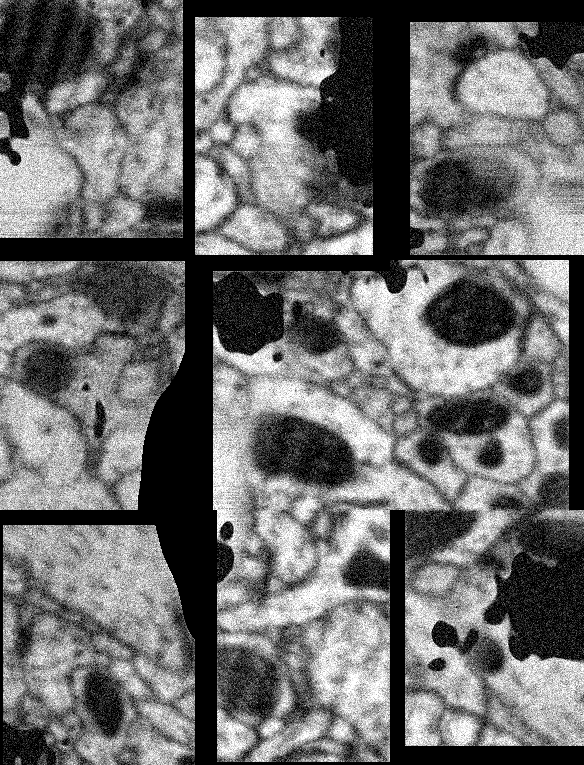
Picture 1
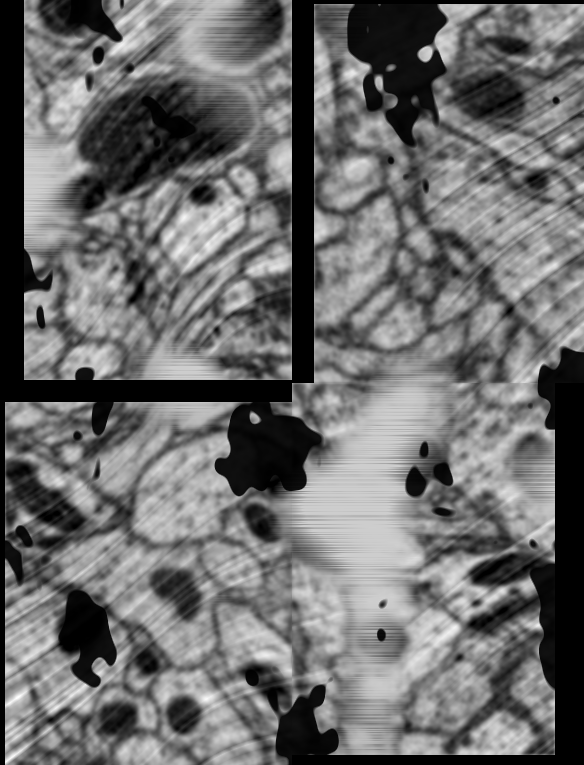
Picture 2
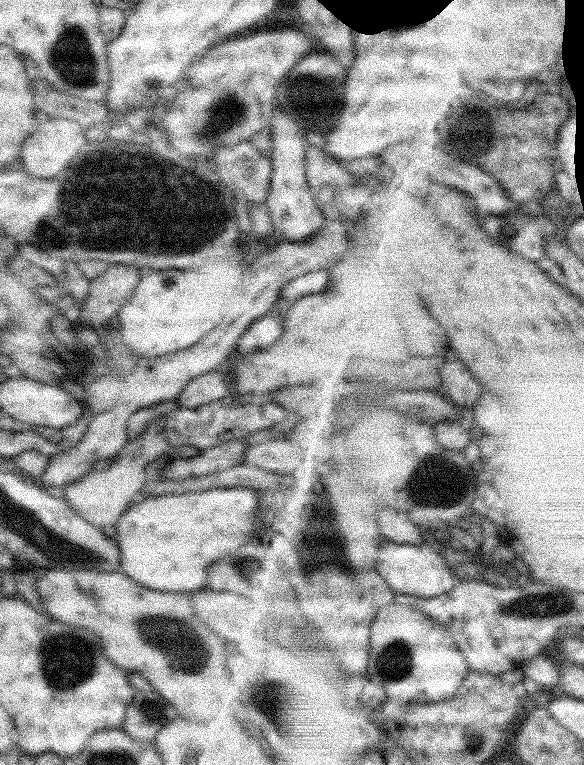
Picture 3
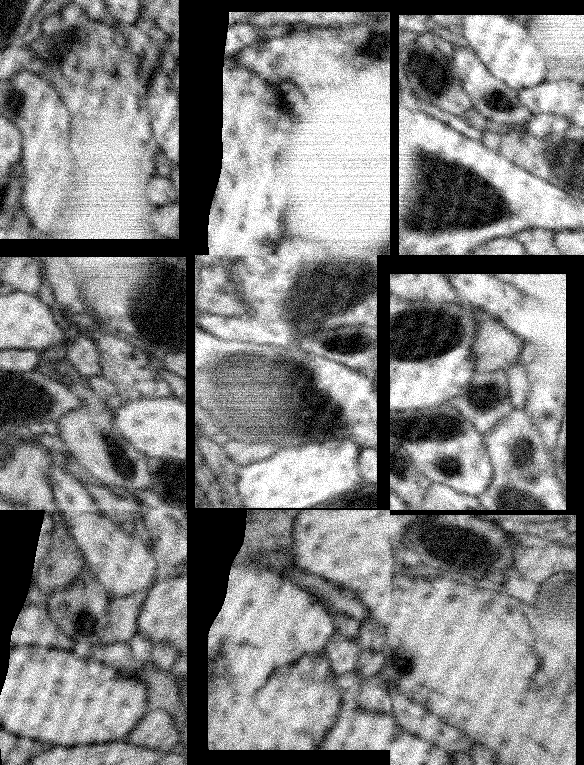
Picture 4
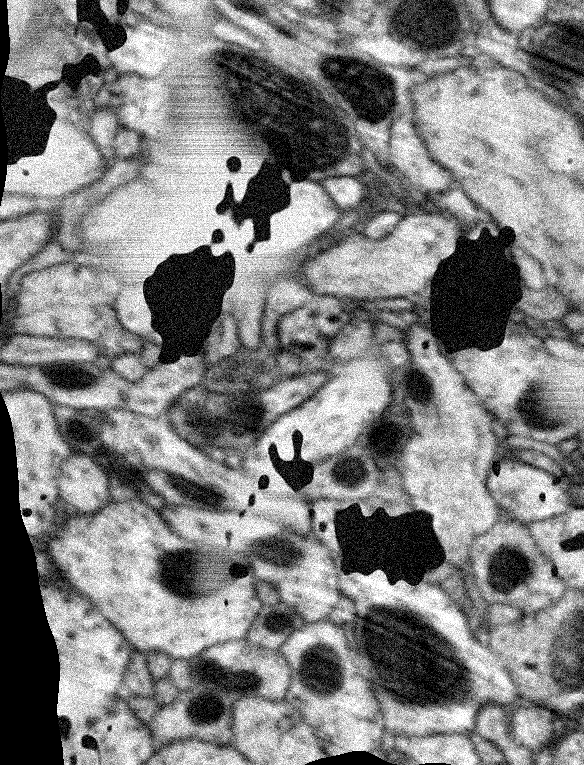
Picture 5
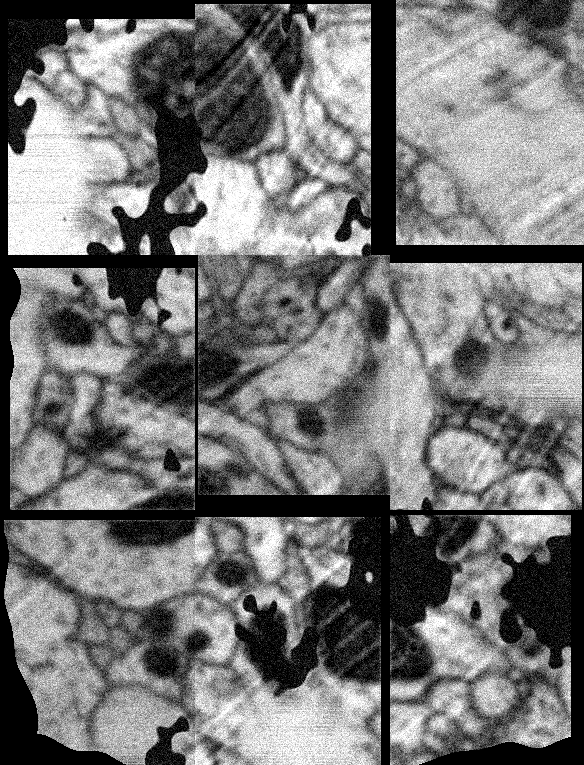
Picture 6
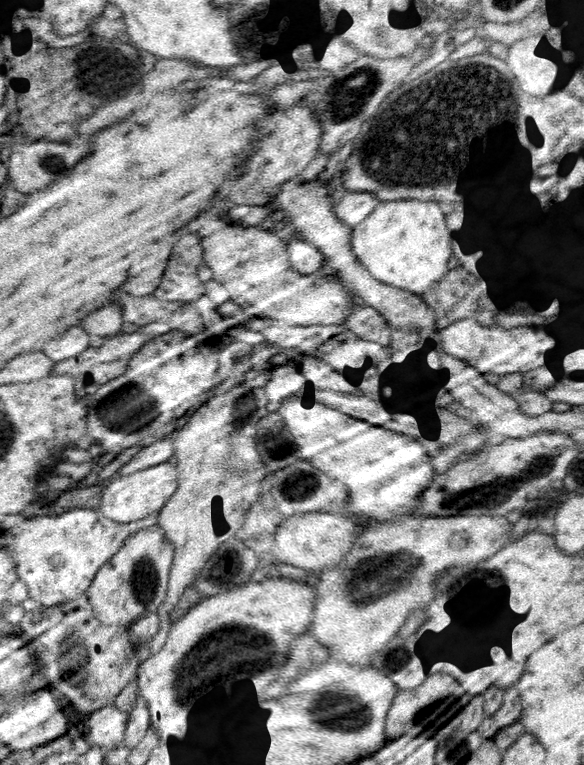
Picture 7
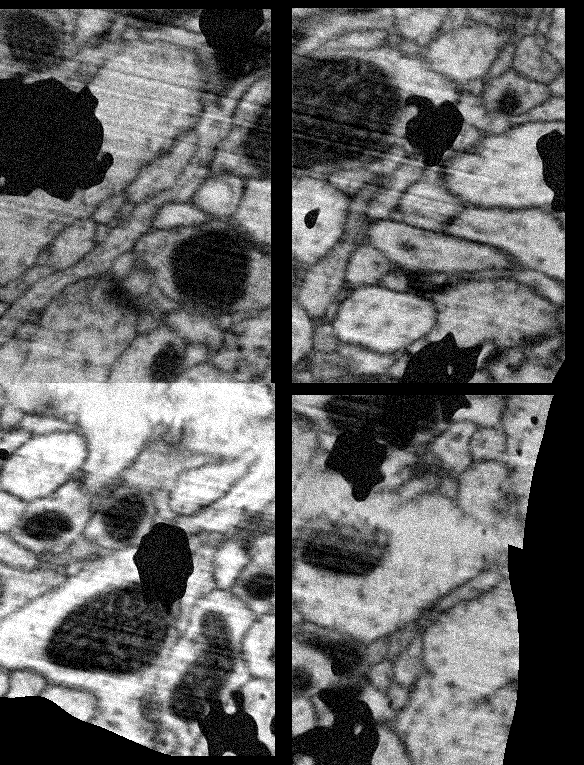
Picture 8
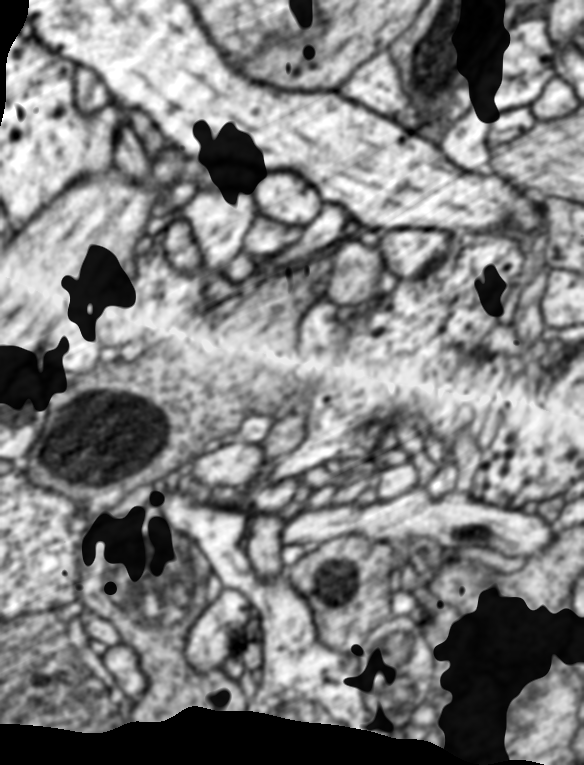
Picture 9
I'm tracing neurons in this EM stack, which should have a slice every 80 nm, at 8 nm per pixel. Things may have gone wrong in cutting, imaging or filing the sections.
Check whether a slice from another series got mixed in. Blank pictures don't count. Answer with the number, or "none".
9

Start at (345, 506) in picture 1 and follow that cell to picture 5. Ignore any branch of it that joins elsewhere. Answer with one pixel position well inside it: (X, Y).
(445, 756)

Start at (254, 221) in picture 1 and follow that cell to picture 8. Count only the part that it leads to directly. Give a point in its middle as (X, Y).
(427, 205)

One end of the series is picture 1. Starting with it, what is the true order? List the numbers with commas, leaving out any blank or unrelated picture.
1, 4, 8, 6, 5, 7, 3, 2

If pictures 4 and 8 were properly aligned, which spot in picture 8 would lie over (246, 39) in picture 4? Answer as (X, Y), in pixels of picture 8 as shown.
(540, 293)

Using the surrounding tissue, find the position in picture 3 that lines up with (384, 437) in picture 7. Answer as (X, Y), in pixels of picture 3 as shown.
(165, 507)

